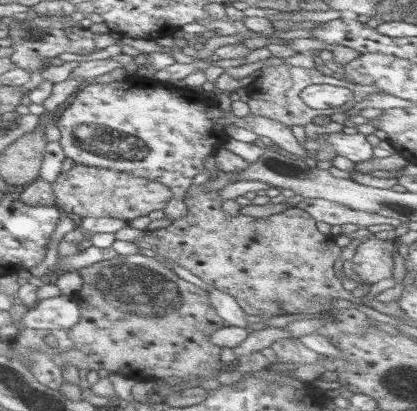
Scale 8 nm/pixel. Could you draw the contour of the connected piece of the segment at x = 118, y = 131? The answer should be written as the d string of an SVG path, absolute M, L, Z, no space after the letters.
M92 81L85 88L78 89L75 97L62 114L54 121L59 129L60 140L57 142L63 150L63 155L76 164L87 166L90 163L96 168L107 168L116 172L126 173L133 177L164 185L171 192L168 206L162 208L166 219L175 221L186 215L188 209L183 204L184 194L191 187L192 178L204 172L204 162L213 152L221 148L226 141L226 127L240 127L254 133L258 138L265 140L287 153L302 157L308 152L298 145L289 127L277 121L262 116L236 117L232 112L224 112L216 105L214 99L200 95L198 90L167 89L162 87L142 87L138 81L130 83L121 81L98 83Z

